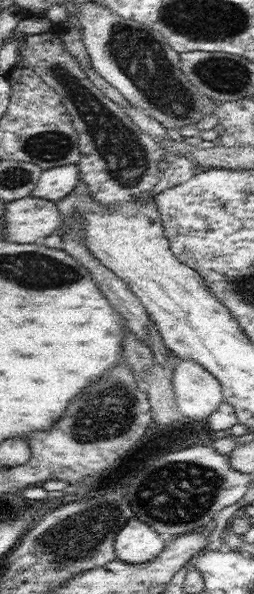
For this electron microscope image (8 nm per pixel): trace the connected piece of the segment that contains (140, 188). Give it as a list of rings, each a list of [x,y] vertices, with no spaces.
[[[54,23],[54,26],[45,33],[25,36],[19,51],[20,63],[25,68],[35,71],[39,78],[61,97],[62,103],[66,106],[78,136],[81,154],[77,164],[80,176],[88,184],[92,199],[105,207],[115,207],[119,203],[135,199],[140,194],[150,193],[162,177],[164,165],[168,159],[165,148],[138,129],[121,106],[108,99],[103,91],[91,83],[78,60],[66,49],[62,39],[64,34],[64,25]]]

